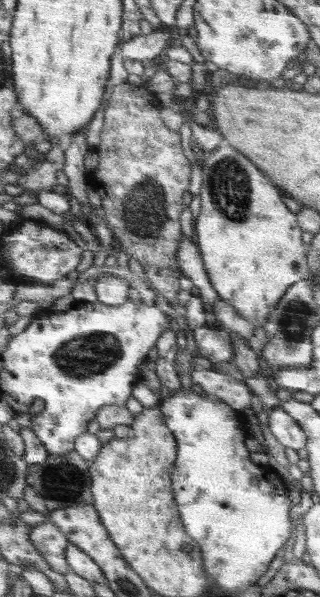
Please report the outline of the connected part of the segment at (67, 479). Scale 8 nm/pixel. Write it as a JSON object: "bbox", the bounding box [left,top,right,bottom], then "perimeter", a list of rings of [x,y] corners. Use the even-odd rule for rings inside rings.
{"bbox":[29,450,95,511],"perimeter":[[[76,450],[64,455],[51,454],[46,462],[31,465],[29,484],[39,496],[48,500],[46,504],[50,511],[81,504],[95,504],[91,464]]]}

